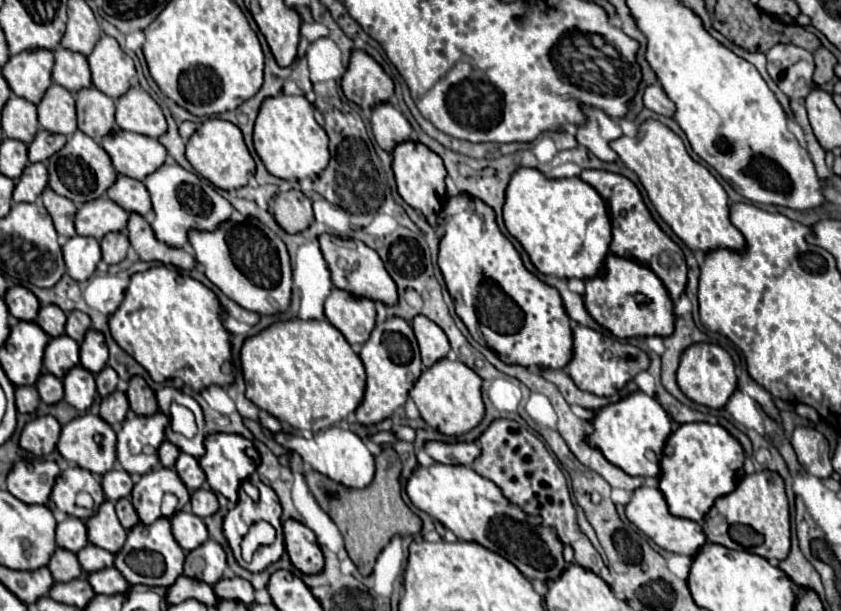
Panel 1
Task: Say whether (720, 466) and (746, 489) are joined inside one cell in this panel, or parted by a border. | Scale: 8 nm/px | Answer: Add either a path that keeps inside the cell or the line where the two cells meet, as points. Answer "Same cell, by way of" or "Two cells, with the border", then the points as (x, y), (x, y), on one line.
Two cells, with the border (703, 523), (705, 514), (711, 509), (715, 500), (733, 492), (739, 480), (746, 473)

